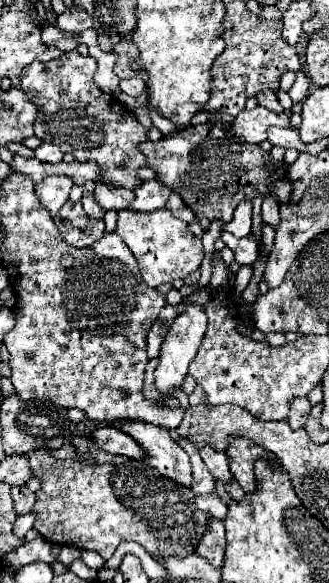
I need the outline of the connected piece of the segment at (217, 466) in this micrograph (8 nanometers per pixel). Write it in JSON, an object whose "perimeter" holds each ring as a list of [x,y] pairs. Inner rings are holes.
{"perimeter":[[[202,447],[200,457],[208,465],[208,471],[214,475],[214,479],[220,479],[222,483],[232,481],[232,473],[230,473],[230,467],[228,467],[228,457],[224,453],[214,451],[212,447]]]}

